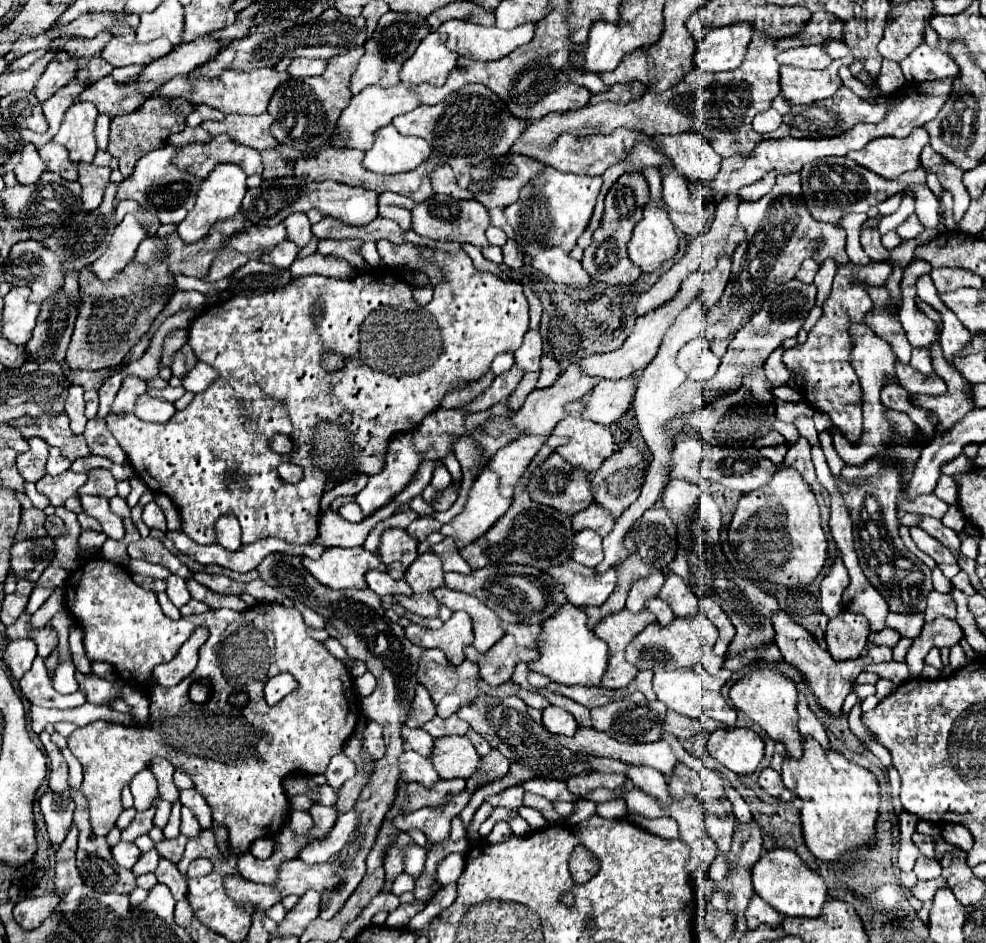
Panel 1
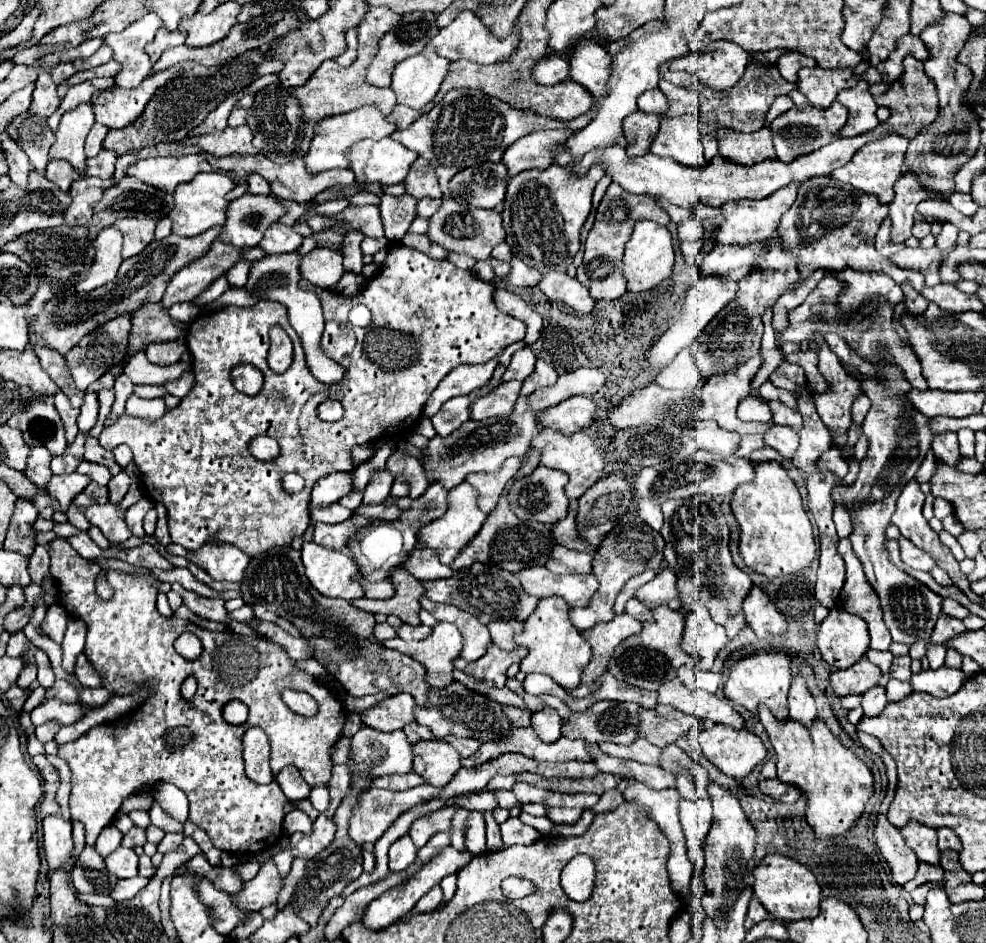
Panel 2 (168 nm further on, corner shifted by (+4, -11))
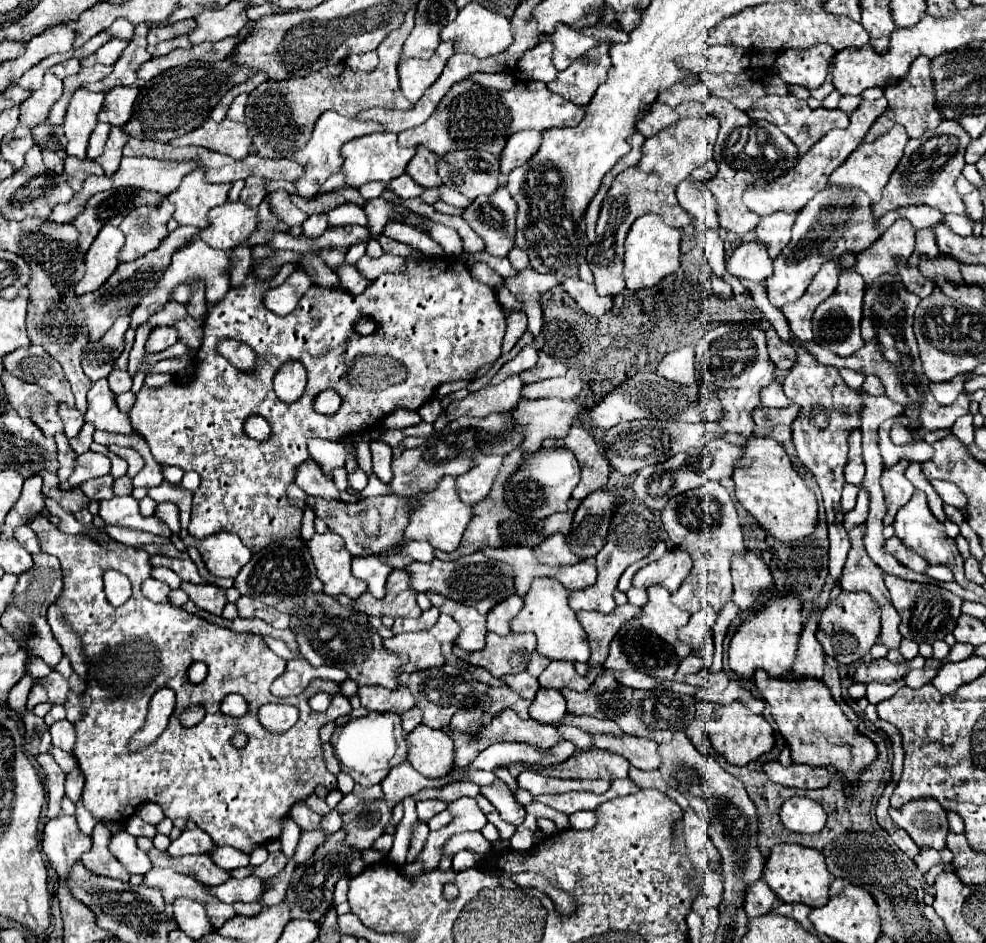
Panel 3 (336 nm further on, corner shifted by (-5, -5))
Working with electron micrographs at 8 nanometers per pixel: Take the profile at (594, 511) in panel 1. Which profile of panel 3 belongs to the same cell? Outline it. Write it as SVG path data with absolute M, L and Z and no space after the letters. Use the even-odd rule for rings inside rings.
M571 498L569 500L569 510L567 512L559 512L559 514L553 514L553 516L549 516L549 518L545 518L543 520L543 524L541 524L541 528L539 528L539 532L543 532L543 534L555 534L555 532L561 532L561 534L569 534L571 532L571 524L573 524L573 514L575 514L575 510L579 508L579 500L575 500L575 498Z

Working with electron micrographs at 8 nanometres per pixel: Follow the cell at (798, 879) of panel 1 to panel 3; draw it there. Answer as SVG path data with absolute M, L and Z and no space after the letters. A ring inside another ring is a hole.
M777 844L771 848L771 854L765 864L763 880L769 884L769 888L775 892L775 896L783 902L799 902L809 908L819 908L825 906L829 900L829 884L831 884L831 874L825 868L823 854L805 848L799 844Z

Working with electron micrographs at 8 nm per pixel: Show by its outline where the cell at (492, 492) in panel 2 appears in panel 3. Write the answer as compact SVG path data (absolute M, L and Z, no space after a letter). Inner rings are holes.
M483 456L467 474L461 474L457 478L457 486L463 502L467 504L483 502L493 488L501 464L503 464L503 456Z

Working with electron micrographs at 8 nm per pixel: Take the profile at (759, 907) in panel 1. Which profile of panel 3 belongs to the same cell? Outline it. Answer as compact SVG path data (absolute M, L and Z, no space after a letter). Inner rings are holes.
M755 882L747 888L747 898L745 898L745 910L749 918L757 918L763 914L769 914L775 902L775 894L773 890L763 882Z

